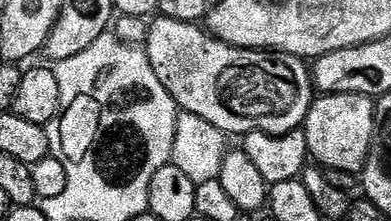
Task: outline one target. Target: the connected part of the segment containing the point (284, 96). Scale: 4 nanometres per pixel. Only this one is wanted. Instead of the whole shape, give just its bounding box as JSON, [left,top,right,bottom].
[144,16,316,138]

